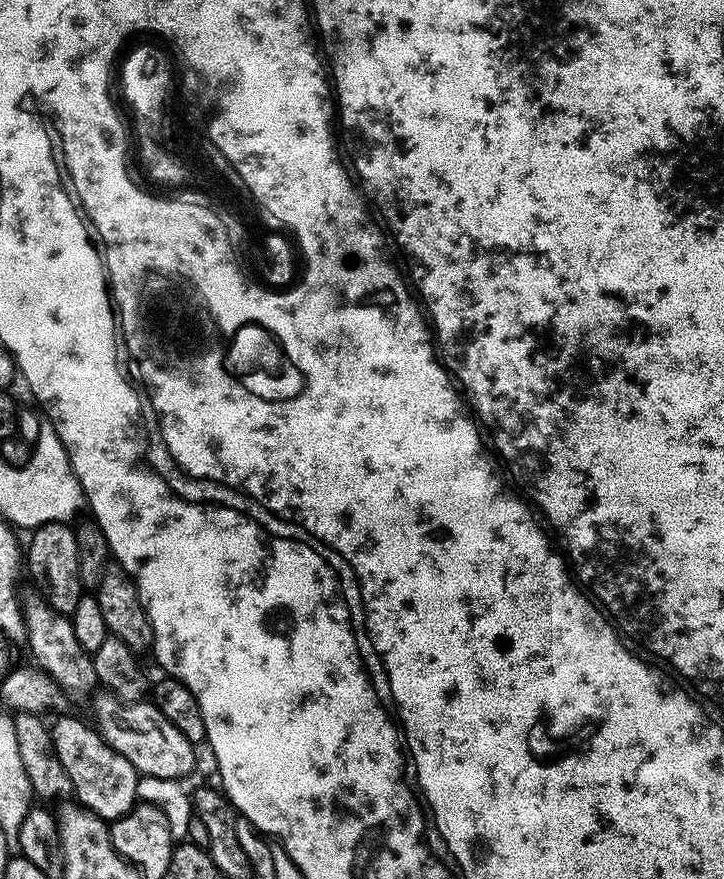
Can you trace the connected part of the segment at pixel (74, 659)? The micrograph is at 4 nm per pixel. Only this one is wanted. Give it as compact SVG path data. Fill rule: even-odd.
M40 594L23 597L22 611L24 613L23 635L28 636L28 648L34 658L32 660L39 668L70 692L97 687L97 672L94 670L91 655L84 649L82 642L78 642L71 619L53 610Z

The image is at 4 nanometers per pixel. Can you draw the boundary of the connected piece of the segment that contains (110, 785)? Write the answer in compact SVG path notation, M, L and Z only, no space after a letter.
M76 714L57 715L53 720L50 724L53 750L62 770L69 775L71 795L106 822L122 818L138 802L136 791L140 776L136 768L122 754L114 751L88 720L89 725L79 720Z

